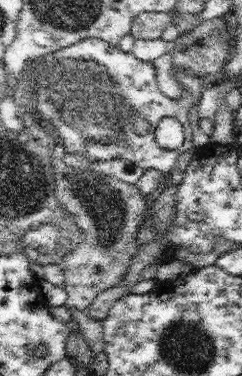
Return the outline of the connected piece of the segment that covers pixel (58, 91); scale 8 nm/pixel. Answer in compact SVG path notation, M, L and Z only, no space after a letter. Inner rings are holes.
M92 38L62 48L58 54L49 54L34 66L39 66L35 74L35 84L39 86L36 111L42 120L49 121L55 127L60 144L63 144L67 153L87 157L91 162L124 158L144 170L158 170L168 179L177 158L186 151L195 150L189 113L196 106L194 96L202 98L207 85L205 77L196 78L191 73L179 70L177 81L181 81L189 94L173 100L164 96L159 89L153 62L139 60L132 51L123 51L119 45ZM132 108L139 111L141 117L149 123L147 134L138 134L133 129ZM167 116L175 118L184 126L186 138L184 144L176 150L163 149L156 142L155 128Z

